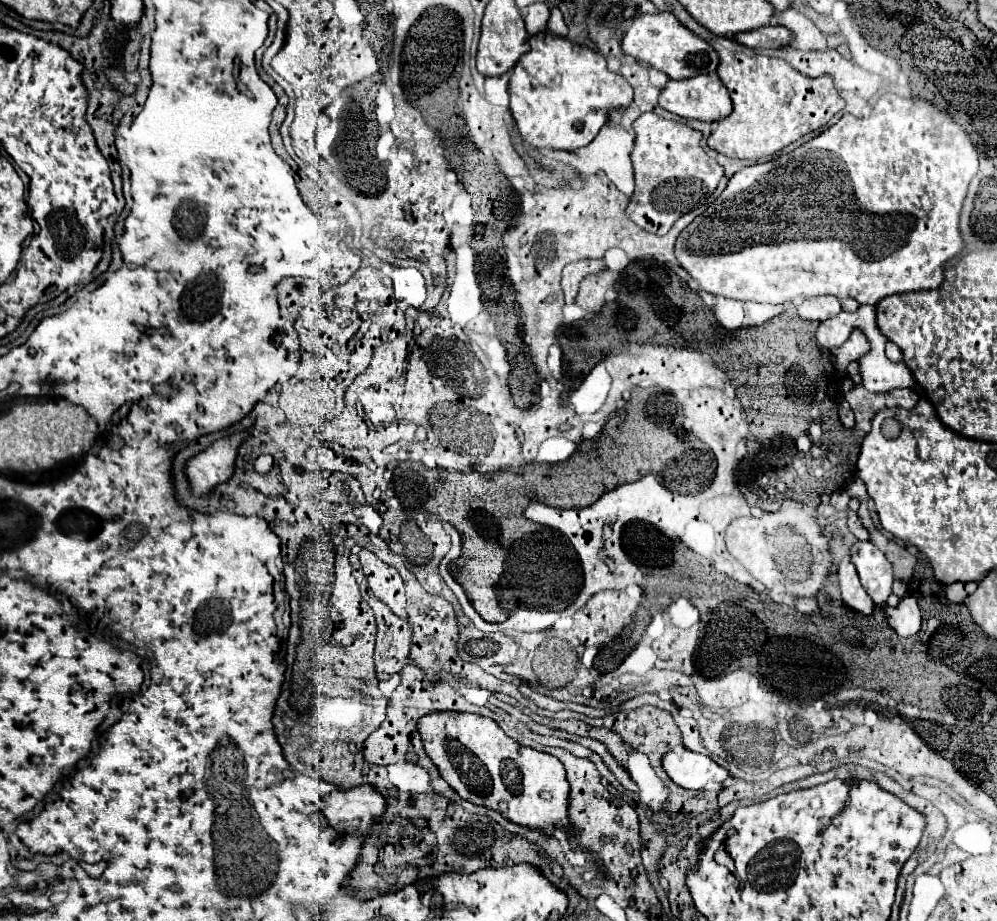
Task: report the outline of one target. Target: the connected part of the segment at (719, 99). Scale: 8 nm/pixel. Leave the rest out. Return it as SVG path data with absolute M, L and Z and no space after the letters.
M715 72L699 74L695 78L687 78L687 80L681 80L681 82L679 80L677 82L669 80L667 86L663 88L661 96L659 96L659 106L667 112L673 112L673 114L681 116L681 118L693 118L693 120L703 120L703 122L723 120L733 110L729 92Z

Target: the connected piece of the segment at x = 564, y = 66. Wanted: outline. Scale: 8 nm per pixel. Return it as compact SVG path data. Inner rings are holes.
M551 32L535 34L535 36L531 36L529 42L531 42L531 50L519 58L519 62L511 70L511 78L509 78L509 94L511 94L509 108L511 108L513 120L515 120L521 136L539 148L579 150L579 148L587 146L599 134L599 130L607 124L609 110L625 108L631 102L631 96L633 96L631 86L627 84L627 80L623 76L609 72L605 58L587 46L579 46L579 44L569 42L567 38L559 38Z

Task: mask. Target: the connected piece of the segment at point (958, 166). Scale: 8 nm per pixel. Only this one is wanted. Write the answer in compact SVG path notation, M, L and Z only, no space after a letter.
M883 94L873 106L867 118L857 118L853 114L843 114L843 118L831 128L823 130L803 146L795 148L789 154L779 158L755 164L739 170L727 184L725 192L695 220L691 222L677 238L675 256L679 264L699 282L705 292L735 298L743 302L761 302L761 304L783 304L793 298L809 298L821 294L833 294L837 298L851 296L861 304L875 306L879 300L891 294L903 294L913 290L929 290L943 282L945 262L963 250L963 236L959 230L961 208L967 196L967 188L973 176L979 170L979 152L973 146L973 140L967 132L951 120L949 114L941 112L931 102L921 98L901 98L897 94Z

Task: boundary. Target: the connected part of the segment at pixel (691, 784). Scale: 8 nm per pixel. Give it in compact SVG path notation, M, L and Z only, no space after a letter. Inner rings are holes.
M683 744L663 756L663 768L675 784L689 790L701 790L707 784L721 784L729 778L729 770L705 754L687 750Z

